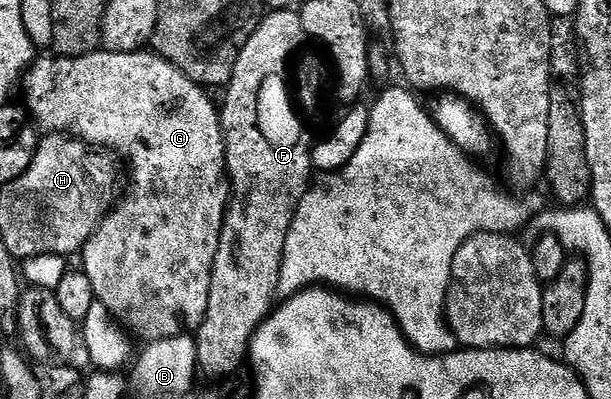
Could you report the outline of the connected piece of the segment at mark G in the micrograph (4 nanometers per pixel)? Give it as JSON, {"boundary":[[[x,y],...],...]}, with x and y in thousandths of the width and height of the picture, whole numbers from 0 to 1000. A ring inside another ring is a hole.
{"boundary":[[[157,128],[131,143],[100,143],[95,138],[70,138],[51,155],[51,170],[34,195],[38,253],[49,296],[72,336],[108,333],[142,356],[144,366],[160,368],[169,378],[198,391],[208,401],[214,421],[214,476],[200,486],[198,501],[169,546],[159,579],[144,599],[133,627],[136,644],[134,682],[146,689],[146,709],[152,709],[155,752],[177,774],[188,802],[201,817],[209,837],[229,845],[234,860],[278,845],[311,837],[324,827],[336,799],[336,779],[342,769],[342,719],[349,689],[349,659],[355,649],[355,619],[365,576],[365,551],[372,536],[372,506],[378,501],[378,456],[372,451],[372,381],[365,346],[365,308],[360,276],[345,256],[337,221],[324,213],[316,198],[303,190],[290,165],[277,158],[268,143],[252,128],[226,133],[177,133]]]}

